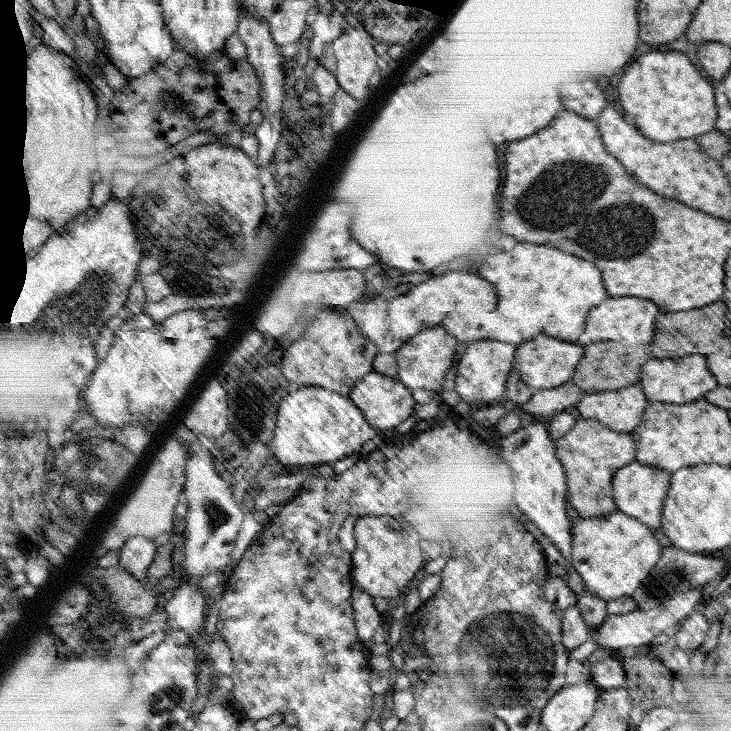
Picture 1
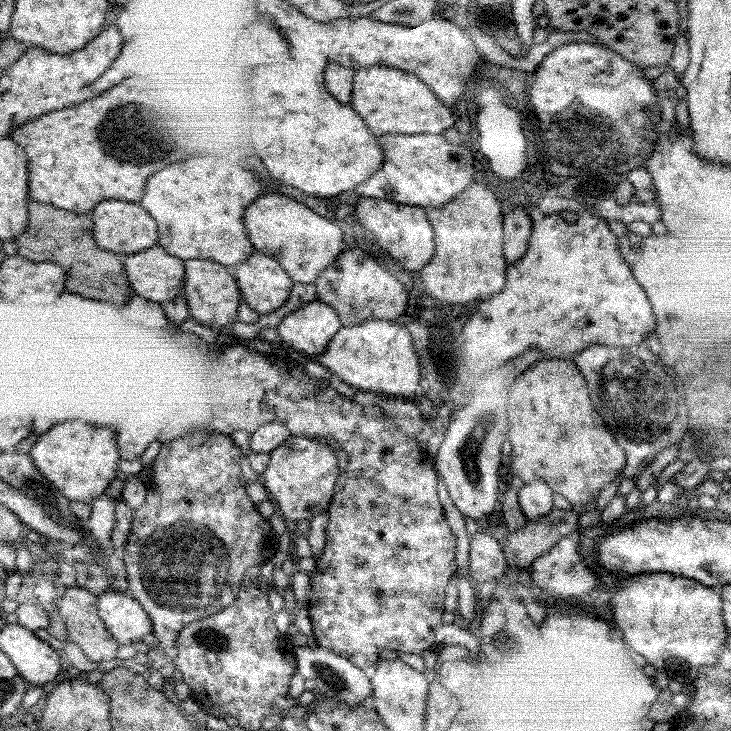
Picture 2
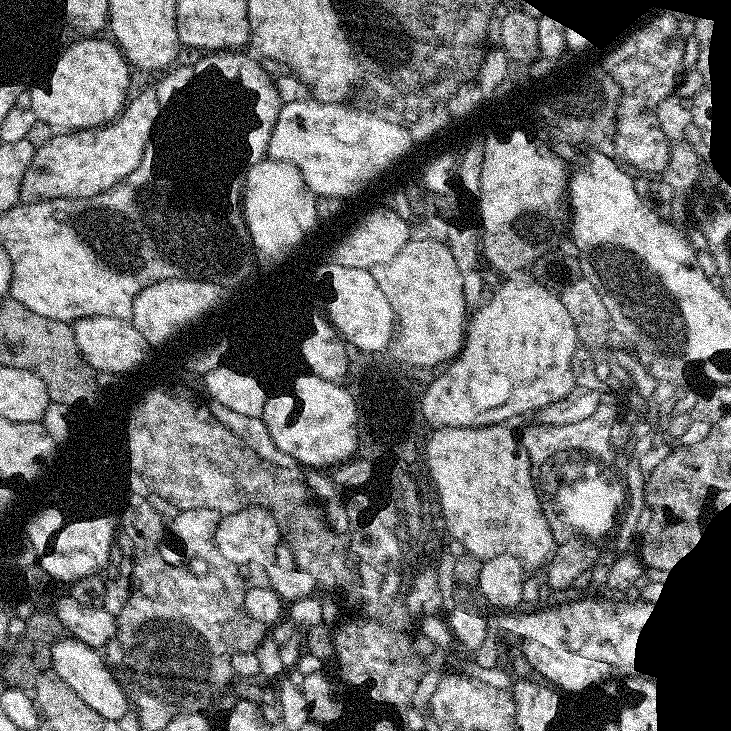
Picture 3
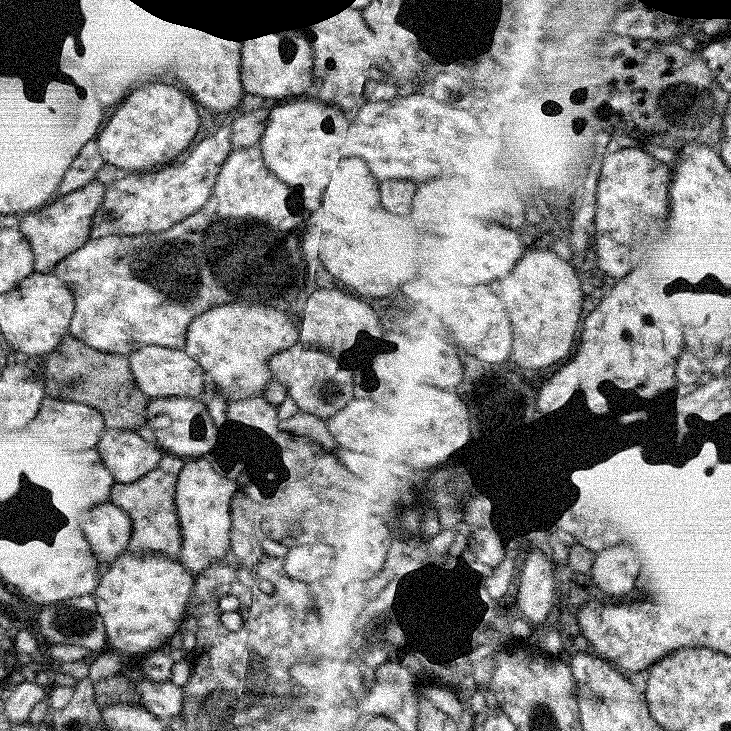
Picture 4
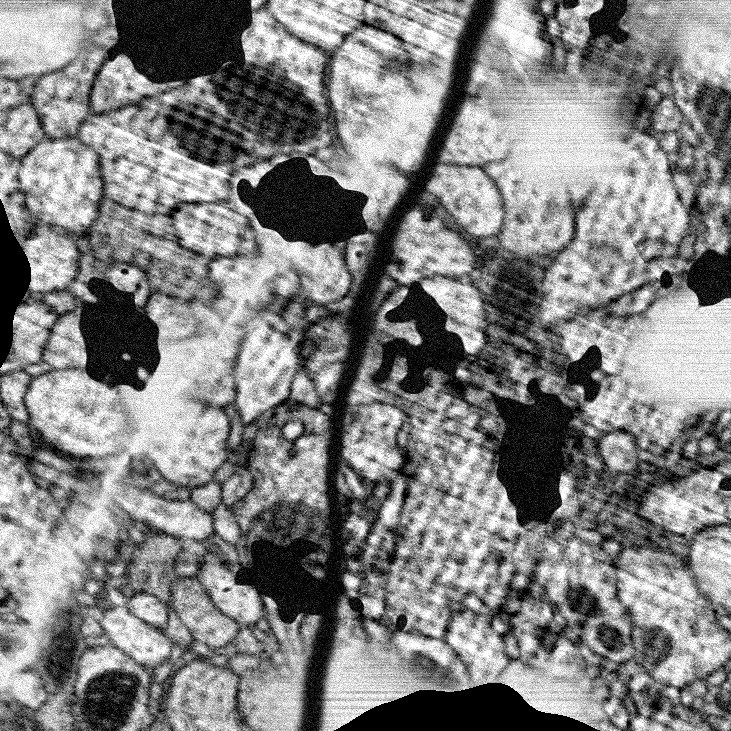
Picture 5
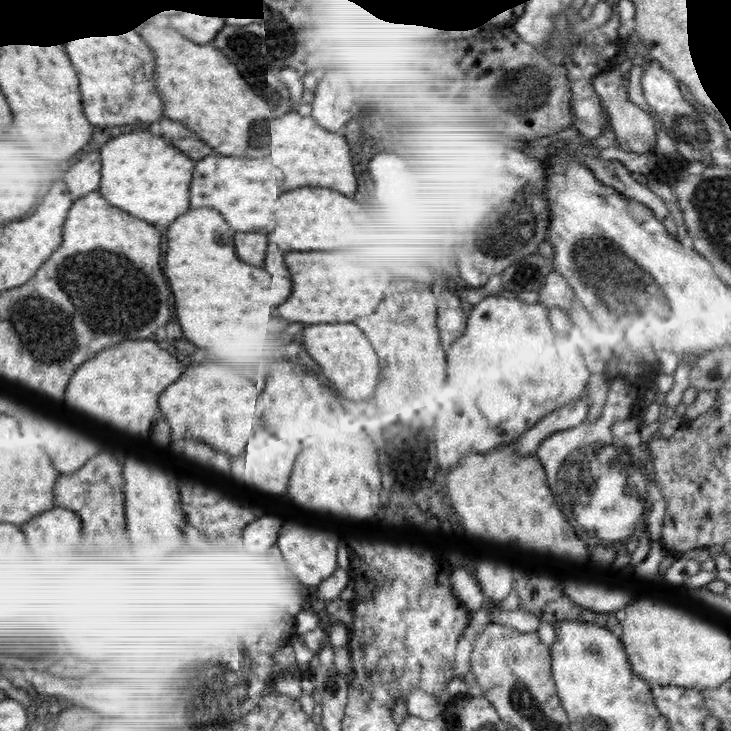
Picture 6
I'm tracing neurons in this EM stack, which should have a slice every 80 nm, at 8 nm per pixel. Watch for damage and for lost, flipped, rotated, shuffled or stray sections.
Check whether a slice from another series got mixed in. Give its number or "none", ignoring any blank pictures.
none

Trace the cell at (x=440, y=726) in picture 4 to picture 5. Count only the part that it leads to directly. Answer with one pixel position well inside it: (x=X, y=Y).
(x=471, y=636)

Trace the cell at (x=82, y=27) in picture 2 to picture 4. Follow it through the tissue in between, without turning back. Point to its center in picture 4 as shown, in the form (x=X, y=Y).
(x=159, y=124)

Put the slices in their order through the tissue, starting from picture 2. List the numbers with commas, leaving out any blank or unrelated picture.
2, 1, 5, 6, 3, 4

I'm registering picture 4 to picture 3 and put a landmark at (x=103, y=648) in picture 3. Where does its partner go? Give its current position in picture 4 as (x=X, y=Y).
(x=162, y=716)

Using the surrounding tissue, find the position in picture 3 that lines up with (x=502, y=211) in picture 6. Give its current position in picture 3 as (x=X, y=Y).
(x=537, y=207)

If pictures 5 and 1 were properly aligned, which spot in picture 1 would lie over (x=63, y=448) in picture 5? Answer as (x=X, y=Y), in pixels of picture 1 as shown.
(x=723, y=544)

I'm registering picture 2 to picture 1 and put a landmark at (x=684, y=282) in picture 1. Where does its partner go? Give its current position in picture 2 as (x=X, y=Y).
(x=65, y=179)

